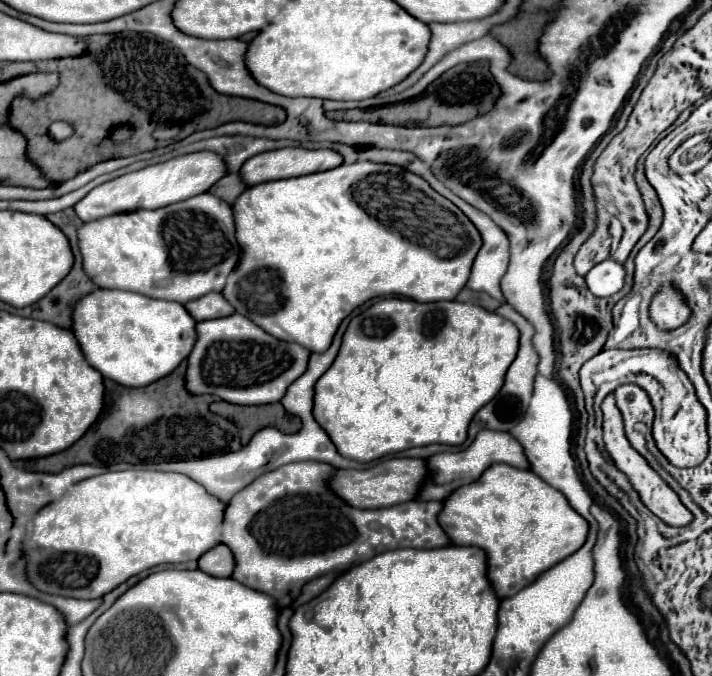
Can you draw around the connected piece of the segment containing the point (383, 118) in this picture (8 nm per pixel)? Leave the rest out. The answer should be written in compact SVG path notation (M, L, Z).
M488 61L476 63L460 63L452 71L446 71L438 77L428 89L426 95L404 103L384 105L376 109L350 109L350 111L326 111L326 115L334 121L378 121L378 123L394 123L394 125L420 125L420 127L438 127L438 125L462 125L464 121L472 121L494 109L500 97L500 85L490 73Z

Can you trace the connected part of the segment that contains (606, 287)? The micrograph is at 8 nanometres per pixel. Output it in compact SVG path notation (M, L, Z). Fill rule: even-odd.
M612 259L602 261L588 271L586 285L596 297L610 297L624 285L624 267Z

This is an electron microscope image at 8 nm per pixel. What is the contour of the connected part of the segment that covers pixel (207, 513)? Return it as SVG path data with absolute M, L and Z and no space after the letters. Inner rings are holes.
M110 471L104 475L96 475L90 479L80 481L80 485L74 485L70 489L70 493L66 493L64 497L60 497L60 501L46 505L36 519L32 521L32 541L28 535L28 541L24 541L24 553L28 559L28 577L32 579L32 585L40 591L52 593L52 595L64 595L64 597L78 597L78 599L98 599L104 597L106 593L110 593L112 589L116 589L120 583L124 583L126 579L152 569L160 563L184 563L184 561L198 561L206 551L210 551L212 547L216 547L220 543L220 533L218 527L224 521L224 513L226 513L226 503L220 501L218 497L210 495L198 481L182 475L182 473L162 473L162 471Z

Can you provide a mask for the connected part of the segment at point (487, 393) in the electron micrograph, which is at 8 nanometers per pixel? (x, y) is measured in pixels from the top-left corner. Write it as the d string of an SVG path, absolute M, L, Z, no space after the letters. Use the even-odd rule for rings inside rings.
M382 299L350 321L336 361L316 383L314 419L328 431L340 455L362 463L418 445L460 445L466 441L474 413L504 385L504 373L516 357L518 341L520 333L512 321L474 303Z

